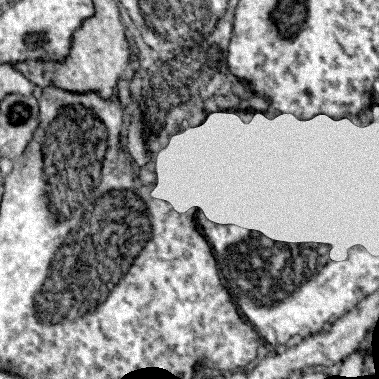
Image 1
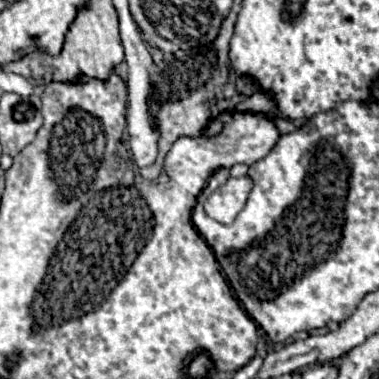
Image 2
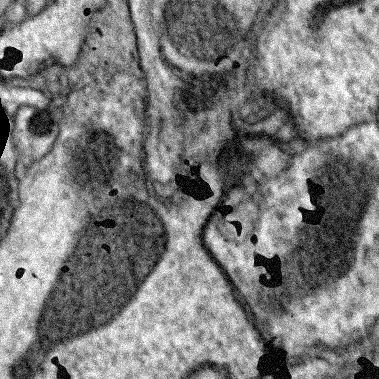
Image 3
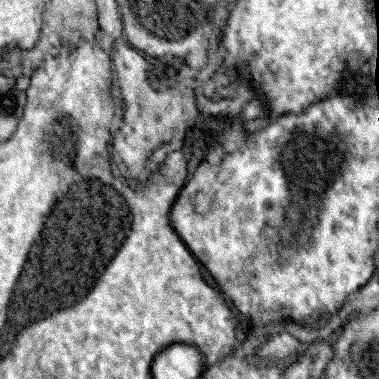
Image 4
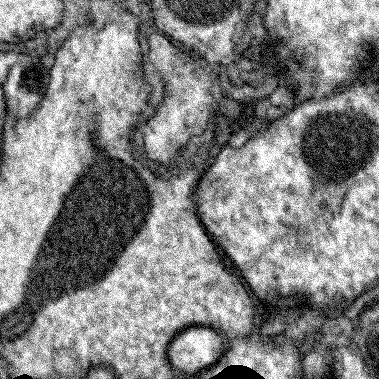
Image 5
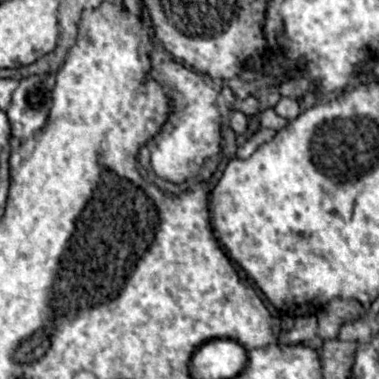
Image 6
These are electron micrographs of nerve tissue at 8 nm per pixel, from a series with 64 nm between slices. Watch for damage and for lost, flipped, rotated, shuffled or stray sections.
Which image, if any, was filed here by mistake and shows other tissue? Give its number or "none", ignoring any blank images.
none

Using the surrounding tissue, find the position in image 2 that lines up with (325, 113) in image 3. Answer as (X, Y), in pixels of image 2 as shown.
(309, 90)

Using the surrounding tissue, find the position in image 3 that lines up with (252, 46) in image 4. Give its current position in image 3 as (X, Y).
(290, 68)

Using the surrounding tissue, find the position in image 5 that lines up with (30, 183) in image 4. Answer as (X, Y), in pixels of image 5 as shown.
(52, 163)

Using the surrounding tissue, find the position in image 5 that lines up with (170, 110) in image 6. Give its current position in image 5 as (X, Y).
(166, 93)

